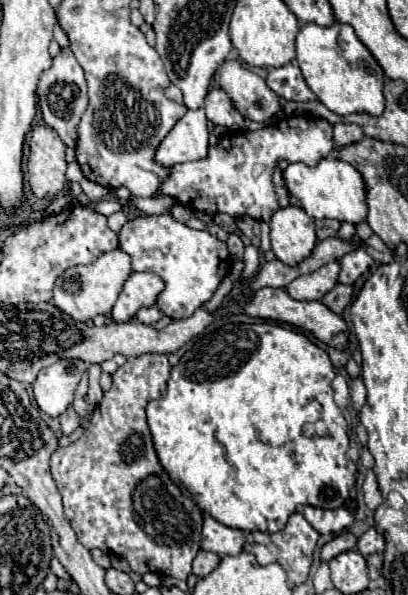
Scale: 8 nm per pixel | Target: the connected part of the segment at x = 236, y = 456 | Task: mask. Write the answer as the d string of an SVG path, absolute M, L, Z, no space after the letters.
M257 322L257 324L223 324L221 328L203 334L193 342L193 346L181 356L179 364L171 368L171 378L167 384L167 394L159 400L151 400L147 404L147 422L151 428L153 444L159 456L159 462L171 476L171 480L183 486L187 492L193 494L197 506L211 514L221 524L229 528L239 528L245 532L261 530L261 532L279 532L285 528L287 518L297 510L297 506L317 506L317 508L341 508L349 498L349 488L355 484L357 466L349 458L349 436L347 436L347 422L343 412L333 402L333 388L331 382L335 378L335 368L327 356L327 352L315 346L305 334L283 328L275 322Z

